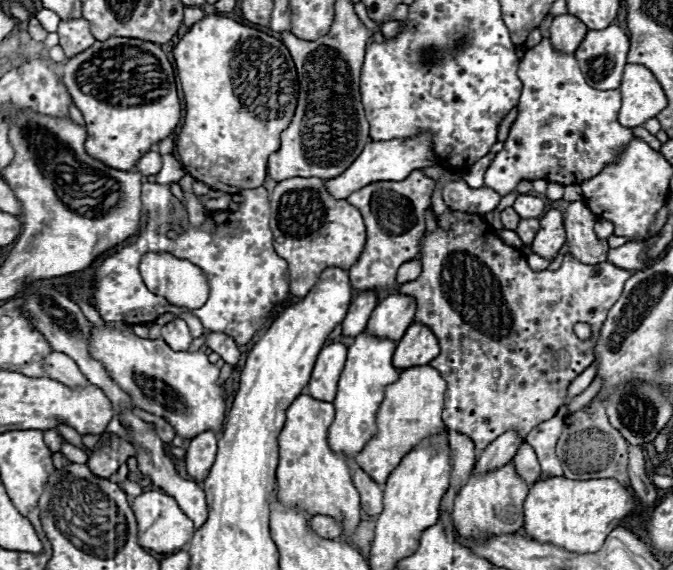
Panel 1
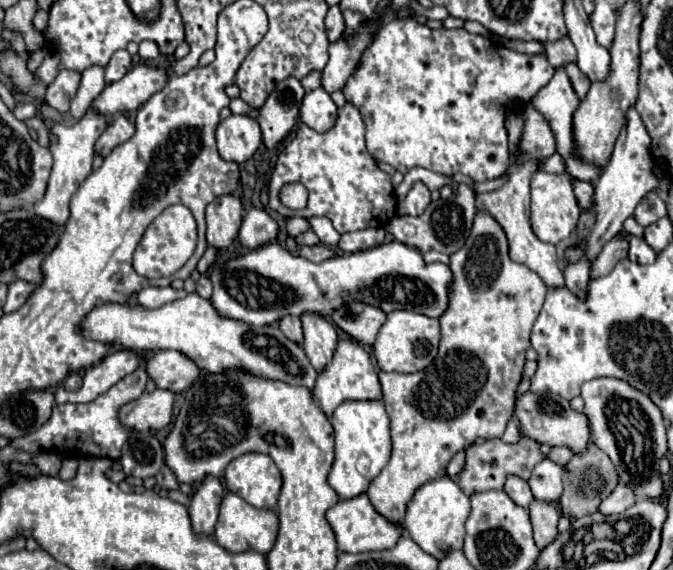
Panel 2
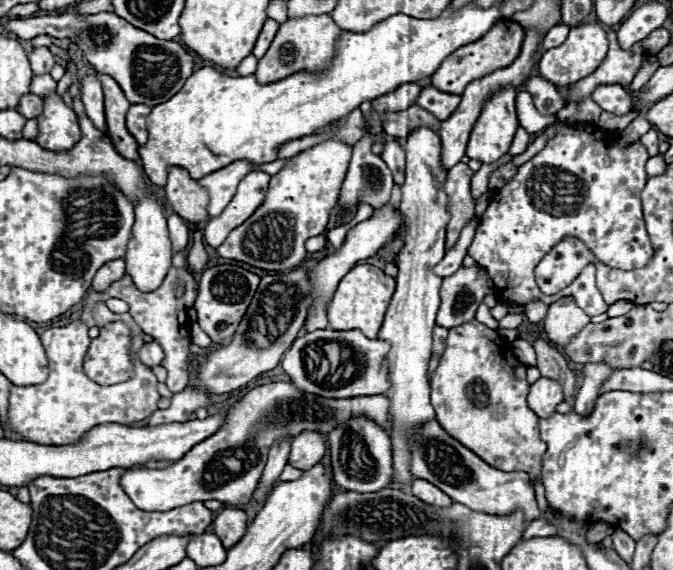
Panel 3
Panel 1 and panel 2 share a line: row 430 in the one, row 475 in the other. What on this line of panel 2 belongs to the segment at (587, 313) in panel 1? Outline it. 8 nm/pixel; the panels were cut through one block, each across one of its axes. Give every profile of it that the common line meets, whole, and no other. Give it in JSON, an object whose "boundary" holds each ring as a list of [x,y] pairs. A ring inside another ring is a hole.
{"boundary":[[[500,438],[488,440],[484,444],[474,444],[466,450],[464,472],[460,472],[460,476],[456,476],[454,482],[464,490],[466,496],[472,496],[472,494],[484,492],[484,490],[502,490],[504,476],[510,476],[510,474],[528,480],[530,470],[542,460],[538,446],[540,446],[538,442],[528,440],[528,438],[522,438],[516,444],[504,444]]]}

